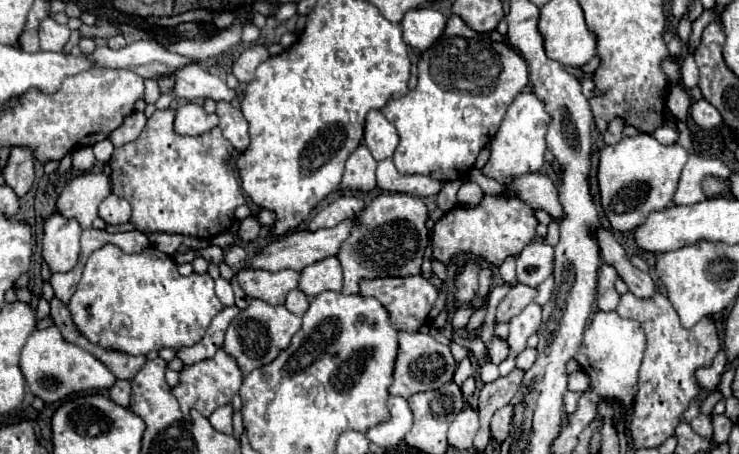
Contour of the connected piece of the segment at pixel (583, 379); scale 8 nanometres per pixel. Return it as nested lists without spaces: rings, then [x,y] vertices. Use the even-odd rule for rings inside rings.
[[[579,370],[568,376],[568,390],[573,392],[584,392],[588,390],[590,386],[589,377],[582,371]]]

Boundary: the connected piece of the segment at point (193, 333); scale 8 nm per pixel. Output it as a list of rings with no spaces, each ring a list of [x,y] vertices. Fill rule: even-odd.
[[[108,243],[88,257],[68,309],[76,327],[92,343],[130,355],[146,355],[162,347],[180,349],[198,343],[224,305],[216,301],[214,281],[208,273],[182,277],[172,257],[156,247],[130,255]]]

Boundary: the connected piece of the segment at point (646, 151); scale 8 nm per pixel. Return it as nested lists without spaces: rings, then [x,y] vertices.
[[[650,135],[624,137],[616,145],[608,145],[600,151],[598,163],[598,187],[602,209],[616,231],[632,231],[652,211],[660,211],[670,205],[680,171],[688,159],[688,151],[676,145],[662,145]]]

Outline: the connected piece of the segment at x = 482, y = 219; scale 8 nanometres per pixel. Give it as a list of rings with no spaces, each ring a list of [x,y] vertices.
[[[484,195],[484,199],[476,205],[476,207],[464,207],[458,205],[454,209],[450,209],[448,213],[442,215],[440,221],[434,223],[430,237],[432,237],[432,257],[444,265],[448,265],[450,261],[458,259],[460,255],[472,255],[492,267],[500,267],[504,263],[506,257],[518,257],[520,251],[534,241],[536,237],[536,227],[538,227],[538,219],[532,207],[528,207],[526,203],[522,203],[516,197],[504,197],[504,195]]]

